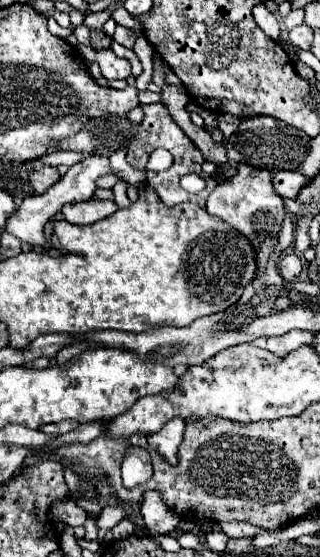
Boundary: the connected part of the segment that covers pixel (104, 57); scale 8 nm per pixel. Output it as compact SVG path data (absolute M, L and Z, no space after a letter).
M111 49L97 51L95 61L99 63L105 79L127 79L131 75L131 63L127 59L117 57Z

